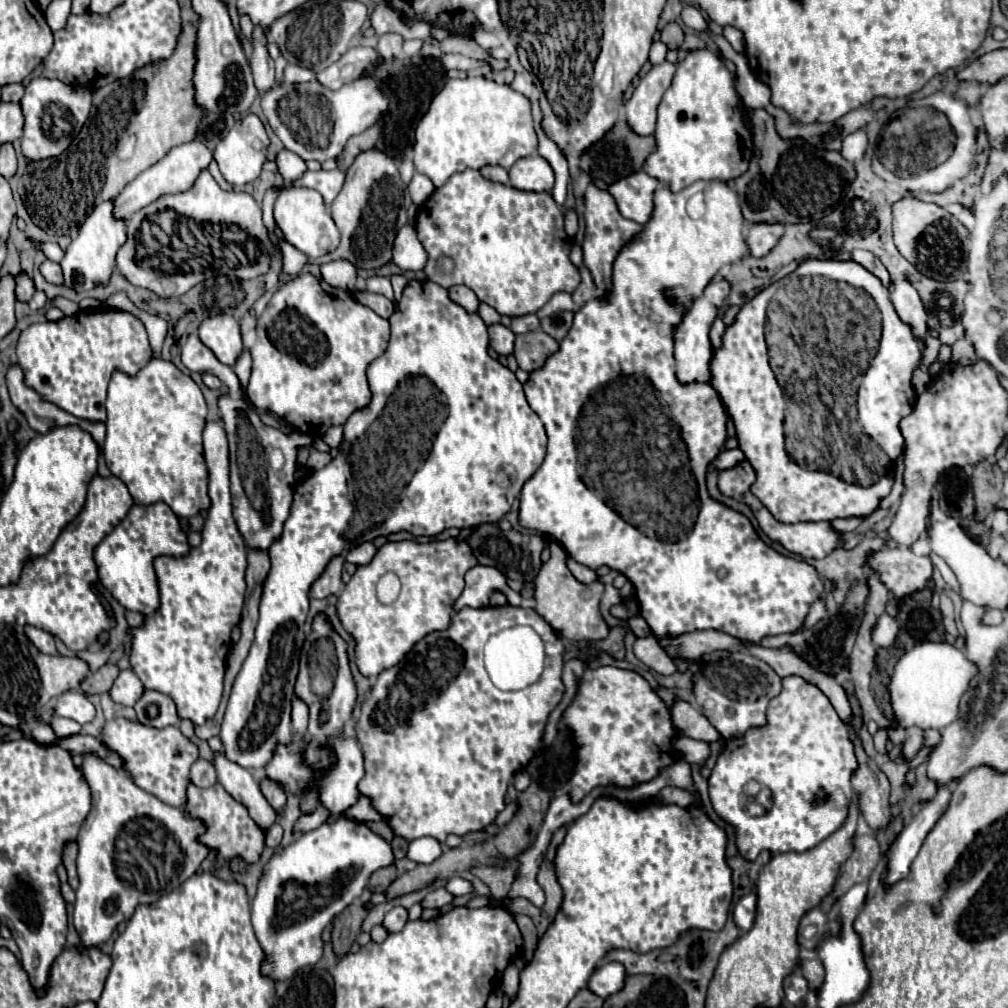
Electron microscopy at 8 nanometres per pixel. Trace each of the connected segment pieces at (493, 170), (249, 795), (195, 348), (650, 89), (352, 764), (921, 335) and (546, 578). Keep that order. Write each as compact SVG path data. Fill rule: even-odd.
M483 167L483 169L479 169L481 171L481 175L485 177L485 179L489 179L489 181L497 181L497 183L503 183L503 185L509 185L509 175L507 175L507 171L503 169L503 167Z
M221 751L213 753L211 763L223 789L249 809L249 815L257 825L261 825L261 829L269 829L277 821L277 815L263 797L257 779L245 767L239 767L237 763L229 761Z
M189 335L187 343L183 345L183 351L181 351L181 359L183 359L183 365L189 369L189 371L197 371L197 373L211 373L215 377L219 377L229 389L231 389L231 395L242 396L244 390L242 389L235 371L229 367L229 365L223 365L211 349L207 349L201 339L197 335Z
M663 61L659 65L653 65L651 71L645 77L641 77L631 99L625 103L625 119L629 121L635 133L653 135L657 105L665 89L671 85L673 75L675 75L675 65Z
M345 735L329 737L325 747L335 753L335 761L329 765L329 769L315 769L303 761L303 751L307 749L307 739L299 737L299 739L293 739L289 745L277 743L273 759L265 765L265 777L275 781L277 785L281 785L285 789L285 793L291 793L291 795L305 795L309 791L317 791L321 805L329 811L327 823L333 823L333 821L337 821L337 817L341 817L345 813L347 807L351 807L357 801L357 797L359 797L357 783L365 775L365 769L363 769L363 753L359 749L359 743L353 737L345 737Z
M903 281L901 285L891 285L889 287L893 307L895 307L897 315L901 317L901 321L911 327L913 335L919 341L925 341L925 337L927 337L927 313L921 305L921 299L919 299L917 291L909 285L909 281ZM901 285L903 285L903 293L897 291Z
M551 541L551 559L541 567L537 575L537 613L565 639L571 641L599 641L609 635L609 629L599 613L599 601L603 595L603 583L595 581L591 585L579 583L567 569L567 553L557 541Z

